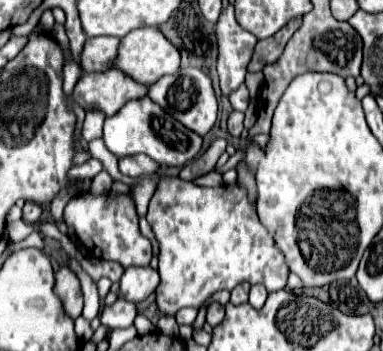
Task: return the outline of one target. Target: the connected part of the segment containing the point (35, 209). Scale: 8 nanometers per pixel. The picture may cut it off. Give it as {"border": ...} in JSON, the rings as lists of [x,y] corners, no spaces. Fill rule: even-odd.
{"border":[[[26,202],[24,208],[22,208],[22,220],[28,222],[28,224],[34,224],[40,220],[40,214],[42,214],[42,206],[34,204],[34,202]]]}

